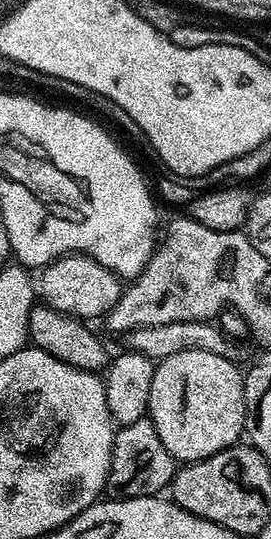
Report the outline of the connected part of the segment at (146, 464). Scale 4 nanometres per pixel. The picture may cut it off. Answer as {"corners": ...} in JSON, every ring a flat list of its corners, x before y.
{"corners":[[145,417,121,426,113,434,111,467,105,483,107,496,132,499,134,496,161,494,175,475,176,460,163,445,152,420]]}

